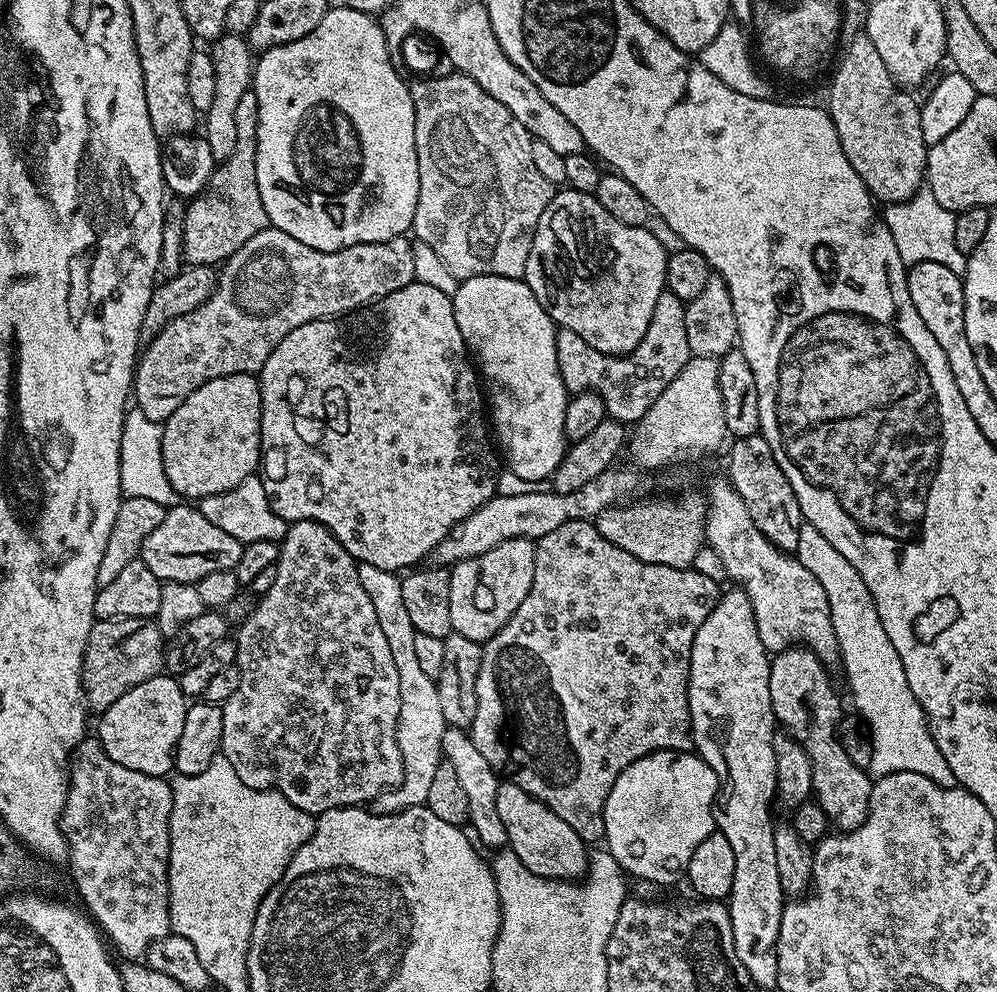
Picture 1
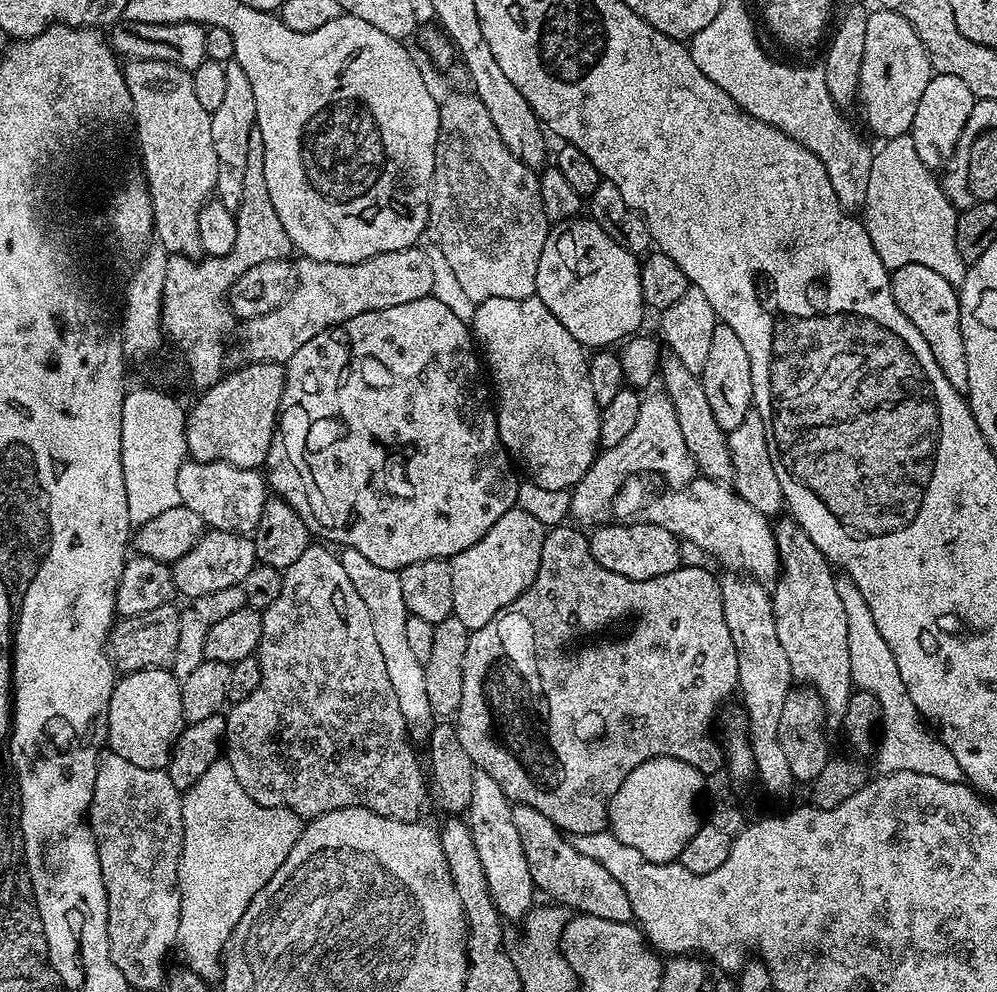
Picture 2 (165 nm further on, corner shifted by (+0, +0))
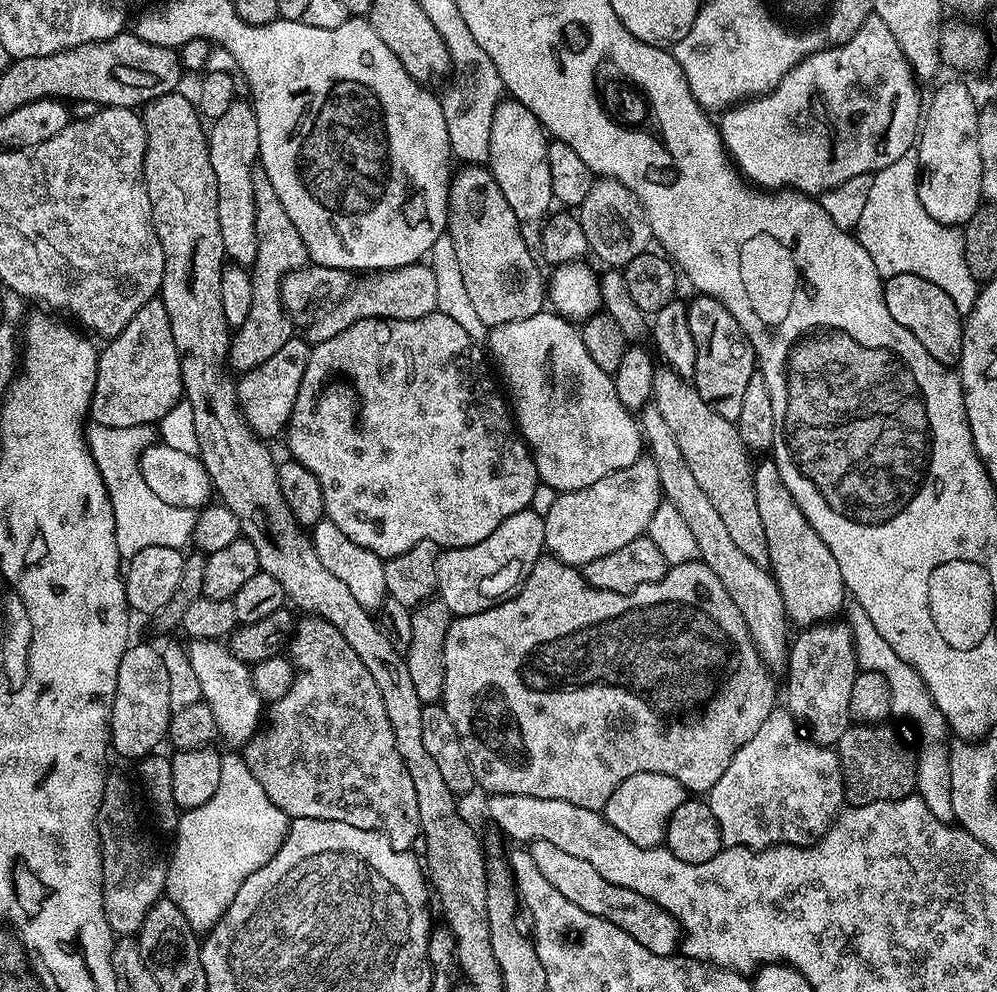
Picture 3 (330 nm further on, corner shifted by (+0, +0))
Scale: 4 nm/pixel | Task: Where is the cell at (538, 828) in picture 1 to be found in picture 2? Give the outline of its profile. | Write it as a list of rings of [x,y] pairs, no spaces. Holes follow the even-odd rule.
[[[513,803],[512,813],[514,814],[514,827],[518,829],[518,838],[522,838],[522,850],[526,850],[530,878],[539,891],[541,888],[552,899],[549,901],[568,910],[573,908],[571,910],[573,913],[606,918],[610,922],[626,924],[633,919],[630,898],[626,898],[626,890],[622,890],[622,886],[618,886],[618,881],[610,875],[610,870],[606,870],[606,866],[594,862],[594,858],[586,858],[586,854],[579,852],[575,843],[561,832],[554,822],[550,822],[550,818],[546,818],[546,814],[538,814],[538,810],[534,810],[534,806]]]

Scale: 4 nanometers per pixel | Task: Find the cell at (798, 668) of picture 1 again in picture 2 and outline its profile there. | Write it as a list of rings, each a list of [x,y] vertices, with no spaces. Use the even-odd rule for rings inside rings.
[[[777,519],[774,531],[782,557],[782,571],[774,584],[776,592],[774,588],[771,593],[778,642],[782,642],[782,650],[786,650],[793,681],[813,688],[829,713],[843,714],[848,708],[854,685],[850,674],[846,610],[836,589],[837,573],[796,520]]]

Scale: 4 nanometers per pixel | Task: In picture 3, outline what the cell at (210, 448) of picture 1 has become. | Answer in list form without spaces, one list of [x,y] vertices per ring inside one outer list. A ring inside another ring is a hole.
[[[293,338],[275,352],[271,358],[266,358],[262,366],[251,368],[249,372],[239,377],[236,385],[236,400],[240,404],[240,412],[245,422],[251,426],[257,437],[269,438],[285,429],[292,417],[292,407],[302,384],[302,374],[306,374],[306,362],[310,345],[307,339]]]

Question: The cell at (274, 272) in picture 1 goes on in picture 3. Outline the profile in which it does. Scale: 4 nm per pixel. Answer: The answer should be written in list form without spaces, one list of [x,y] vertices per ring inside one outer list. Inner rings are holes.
[[[417,262],[401,268],[389,268],[368,274],[355,285],[348,296],[338,304],[340,312],[333,316],[324,316],[308,328],[306,339],[309,345],[321,344],[326,338],[334,338],[357,320],[413,320],[436,311],[438,289],[434,283],[434,274],[427,263]]]

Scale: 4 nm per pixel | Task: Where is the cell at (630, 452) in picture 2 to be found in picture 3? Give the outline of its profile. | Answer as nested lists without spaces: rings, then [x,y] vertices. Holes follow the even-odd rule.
[[[651,458],[635,460],[617,472],[610,472],[604,478],[598,478],[590,486],[573,492],[562,492],[556,497],[550,512],[544,516],[544,547],[563,564],[583,566],[594,558],[600,558],[632,542],[634,538],[645,535],[651,516],[658,510],[662,501],[658,470]]]

